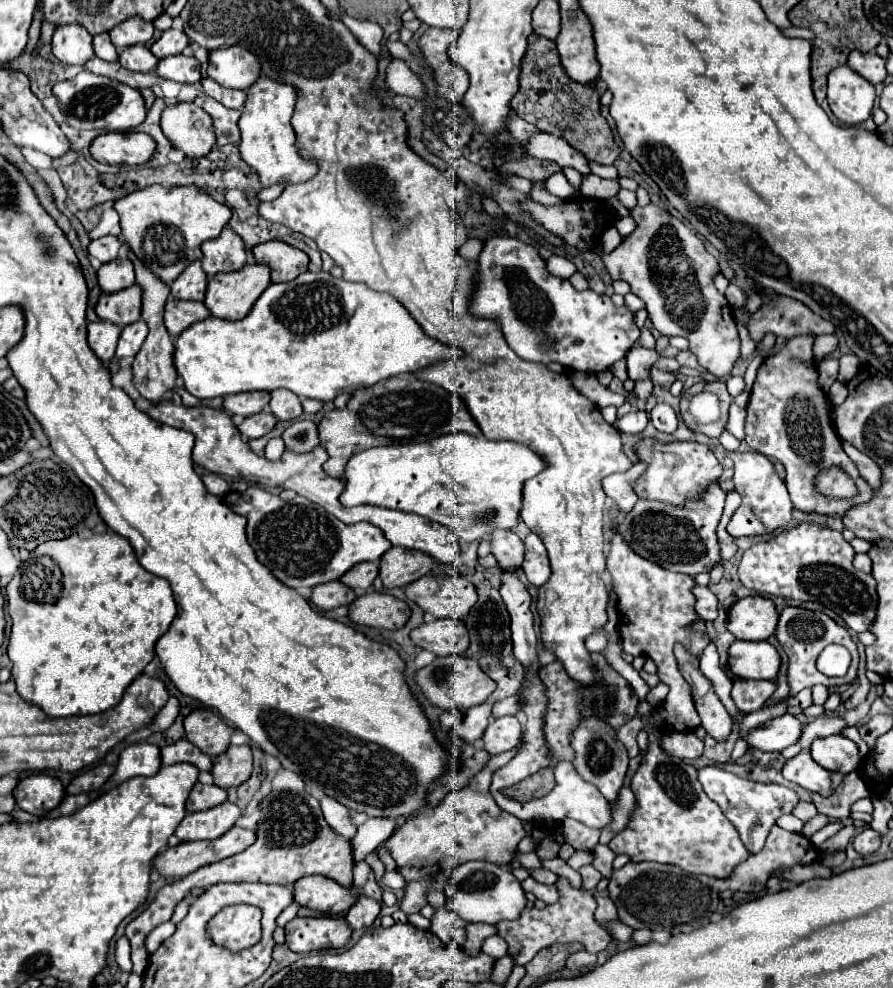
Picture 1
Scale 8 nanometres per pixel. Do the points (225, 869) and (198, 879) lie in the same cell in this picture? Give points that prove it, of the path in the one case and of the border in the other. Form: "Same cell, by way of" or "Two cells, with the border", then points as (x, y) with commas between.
Same cell, by way of (211, 872)

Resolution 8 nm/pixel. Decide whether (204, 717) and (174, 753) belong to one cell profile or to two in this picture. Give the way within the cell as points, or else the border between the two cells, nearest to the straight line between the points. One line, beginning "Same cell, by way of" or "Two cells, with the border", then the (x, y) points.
Two cells, with the border (184, 738), (191, 742), (191, 744), (197, 746), (199, 750), (202, 750), (203, 754), (210, 756), (212, 759)

